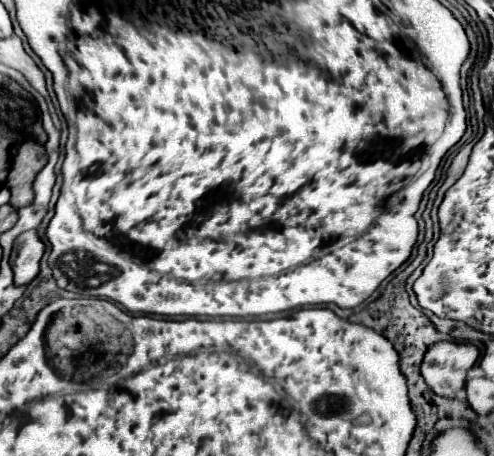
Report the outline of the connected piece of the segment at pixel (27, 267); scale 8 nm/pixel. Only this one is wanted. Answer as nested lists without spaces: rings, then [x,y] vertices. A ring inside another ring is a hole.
[[[28,230],[14,240],[12,270],[14,270],[16,284],[28,284],[36,278],[44,250],[46,250],[46,244],[38,236],[38,230]]]

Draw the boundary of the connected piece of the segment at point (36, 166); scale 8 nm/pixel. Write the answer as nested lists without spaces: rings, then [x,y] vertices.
[[[26,140],[18,154],[12,158],[12,168],[10,168],[10,180],[8,180],[8,190],[12,192],[10,204],[14,208],[24,208],[32,204],[34,200],[34,190],[32,184],[38,176],[38,172],[46,166],[48,156],[42,144],[34,140]]]

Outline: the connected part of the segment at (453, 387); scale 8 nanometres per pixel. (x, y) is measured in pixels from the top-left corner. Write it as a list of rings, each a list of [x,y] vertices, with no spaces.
[[[436,342],[428,348],[422,364],[422,376],[430,390],[442,398],[462,394],[468,370],[478,360],[478,348],[472,344]]]

